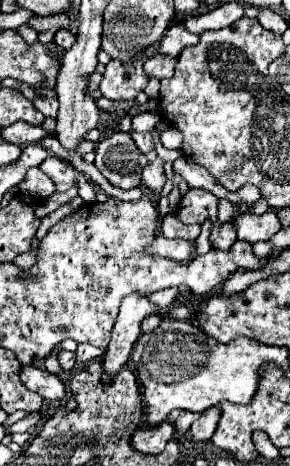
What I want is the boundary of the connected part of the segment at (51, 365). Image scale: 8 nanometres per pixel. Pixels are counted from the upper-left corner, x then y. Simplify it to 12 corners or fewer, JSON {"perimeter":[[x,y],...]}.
{"perimeter":[[54,348],[45,359],[45,370],[58,375],[62,368],[58,353],[62,349]]}

